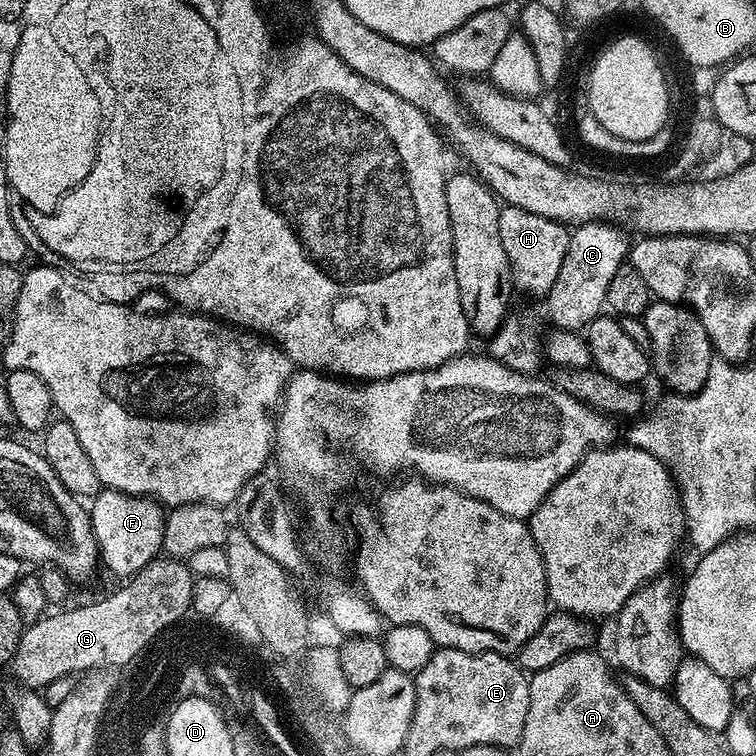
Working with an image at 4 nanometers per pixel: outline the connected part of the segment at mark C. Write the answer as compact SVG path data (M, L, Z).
M608 222L581 224L569 235L566 259L562 261L562 271L558 282L548 291L546 303L552 315L552 324L569 330L583 329L590 321L601 315L605 307L610 278L618 274L620 265L625 263L630 252L630 240Z

